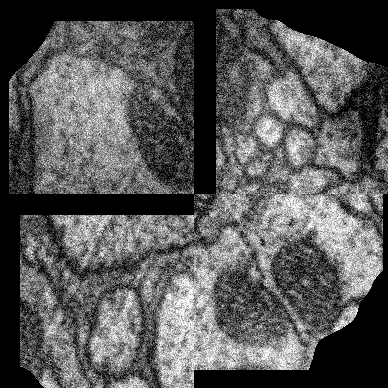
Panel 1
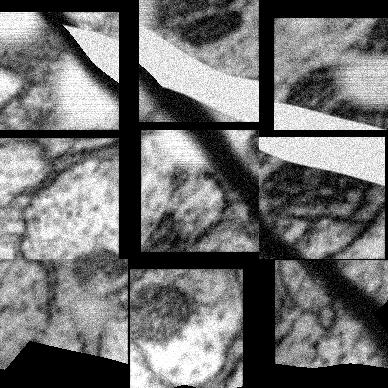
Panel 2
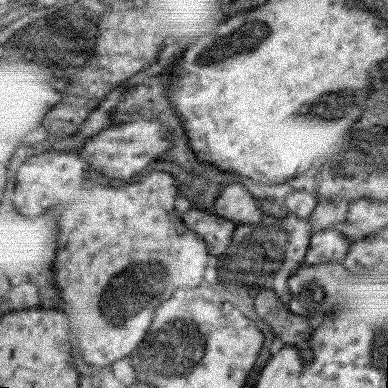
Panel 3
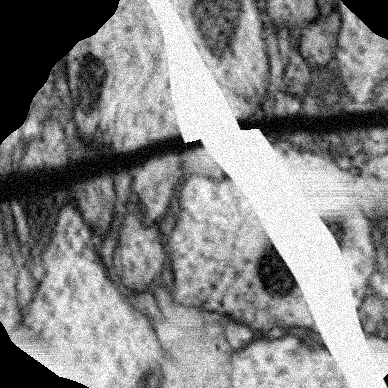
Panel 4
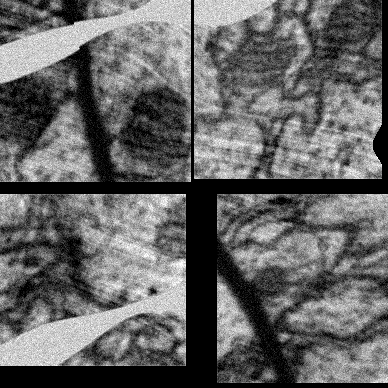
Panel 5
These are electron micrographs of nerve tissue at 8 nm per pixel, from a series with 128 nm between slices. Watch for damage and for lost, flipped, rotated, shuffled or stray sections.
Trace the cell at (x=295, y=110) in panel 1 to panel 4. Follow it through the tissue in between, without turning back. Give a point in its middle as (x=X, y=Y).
(x=318, y=46)

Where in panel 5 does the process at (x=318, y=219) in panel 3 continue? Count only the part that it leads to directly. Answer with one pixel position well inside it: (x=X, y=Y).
(x=159, y=340)

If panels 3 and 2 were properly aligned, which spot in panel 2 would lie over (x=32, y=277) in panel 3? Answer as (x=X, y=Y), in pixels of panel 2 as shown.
(x=13, y=237)

